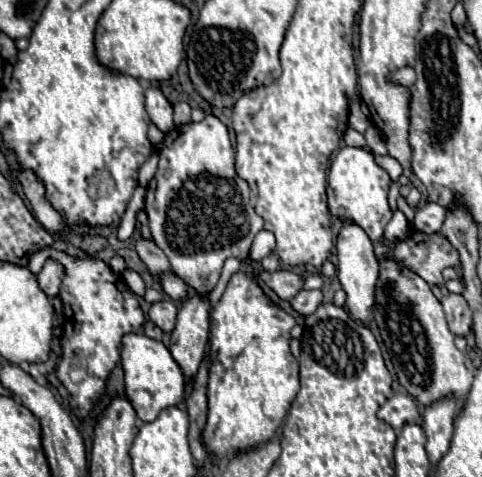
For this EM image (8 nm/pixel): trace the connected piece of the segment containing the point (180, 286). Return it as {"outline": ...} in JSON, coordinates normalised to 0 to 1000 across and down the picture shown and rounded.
{"outline":[[[344,572],[336,577],[336,606],[340,614],[361,627],[361,631],[378,631],[390,618],[390,597],[382,597],[382,589],[373,589],[373,581],[365,581],[361,572]]]}

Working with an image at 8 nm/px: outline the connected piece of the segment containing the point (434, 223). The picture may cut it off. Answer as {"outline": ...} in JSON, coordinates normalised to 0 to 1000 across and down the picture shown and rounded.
{"outline":[[[888,426],[876,438],[863,438],[859,476],[876,488],[913,488],[913,472],[921,468],[925,438],[909,426]]]}

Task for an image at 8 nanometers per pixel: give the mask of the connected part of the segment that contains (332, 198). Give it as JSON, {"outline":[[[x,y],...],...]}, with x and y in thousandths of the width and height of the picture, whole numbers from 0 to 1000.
{"outline":[[[710,308],[693,329],[680,363],[680,442],[701,463],[730,463],[747,472],[776,514],[793,505],[793,484],[813,455],[805,434],[805,392],[809,392],[805,363],[776,342],[776,329],[763,317],[739,308]]]}

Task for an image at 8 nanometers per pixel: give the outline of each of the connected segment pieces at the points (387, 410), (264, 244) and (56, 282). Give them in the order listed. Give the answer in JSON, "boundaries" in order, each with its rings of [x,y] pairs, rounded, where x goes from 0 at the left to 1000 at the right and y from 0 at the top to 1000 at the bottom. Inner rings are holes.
{"boundaries":[[[[817,824],[805,841],[784,857],[784,874],[813,891],[822,904],[851,883],[867,883],[867,853],[851,828]]],[[[539,484],[535,493],[531,493],[531,501],[527,501],[527,509],[523,509],[523,522],[519,522],[519,539],[527,543],[527,547],[544,547],[548,539],[556,539],[568,522],[573,522],[573,514],[568,514],[568,493],[560,488],[560,484]]],[[[100,547],[100,551],[91,556],[91,564],[75,577],[83,606],[87,606],[104,627],[108,627],[108,623],[120,623],[120,606],[124,606],[129,577],[133,577],[133,564],[129,564],[129,556],[116,551],[116,547]]]]}

